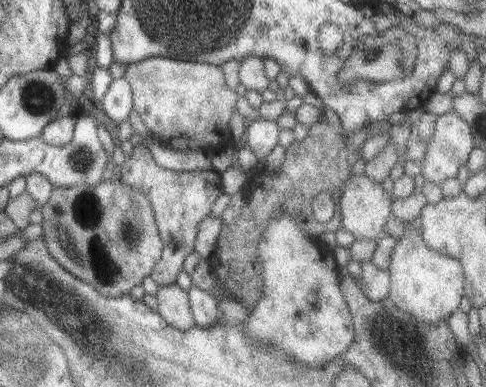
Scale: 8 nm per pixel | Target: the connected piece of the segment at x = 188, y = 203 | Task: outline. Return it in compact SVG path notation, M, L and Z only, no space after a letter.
M138 144L125 154L120 164L119 181L132 189L141 191L149 201L153 219L162 242L161 255L149 277L157 287L175 284L176 275L183 271L184 258L193 251L196 229L200 221L210 214L213 201L221 193L220 176L214 170L170 171L154 163L149 149Z

